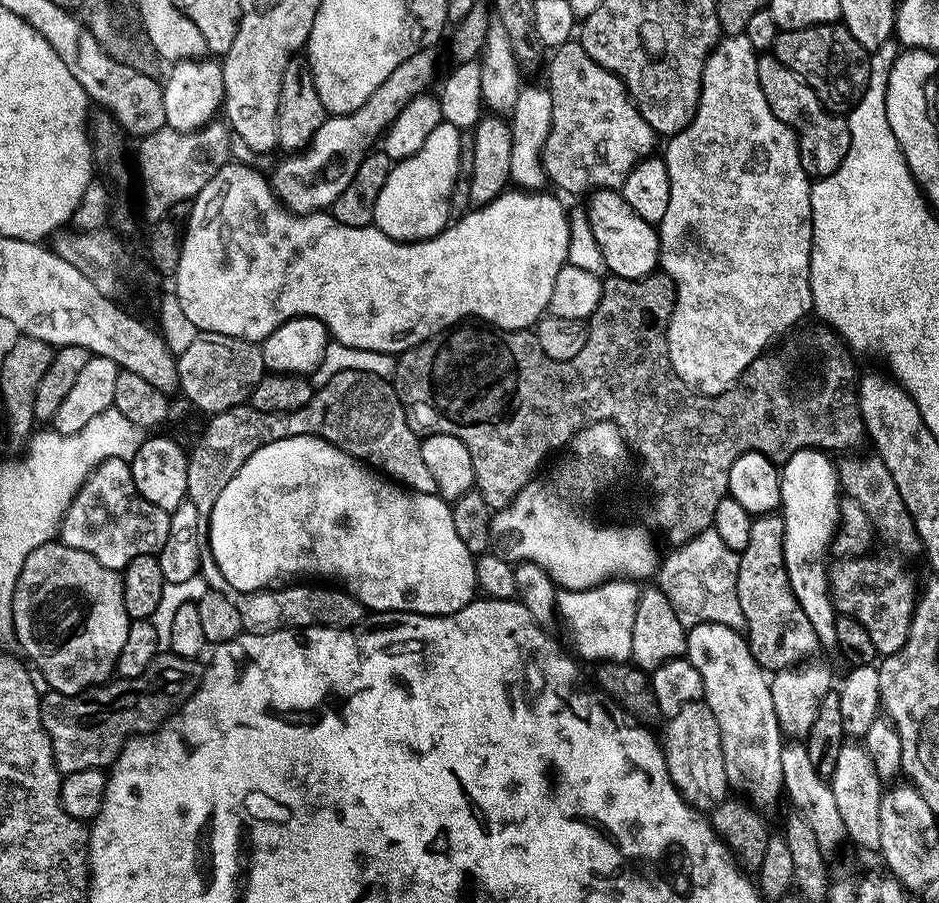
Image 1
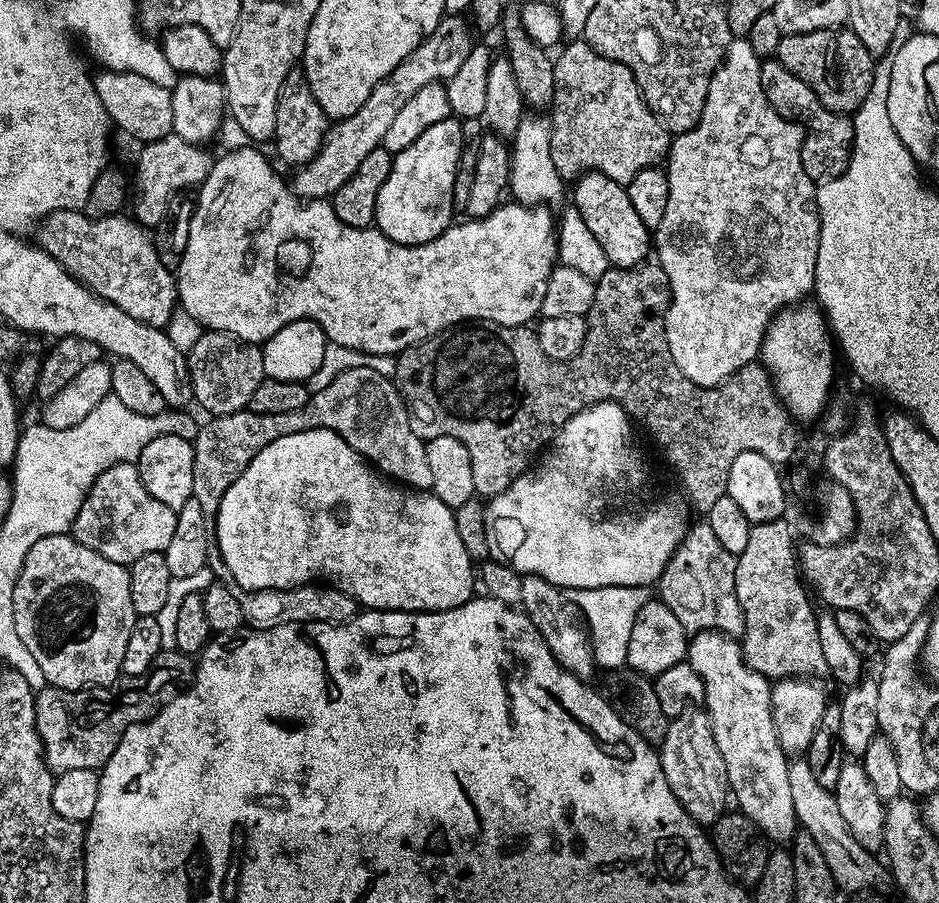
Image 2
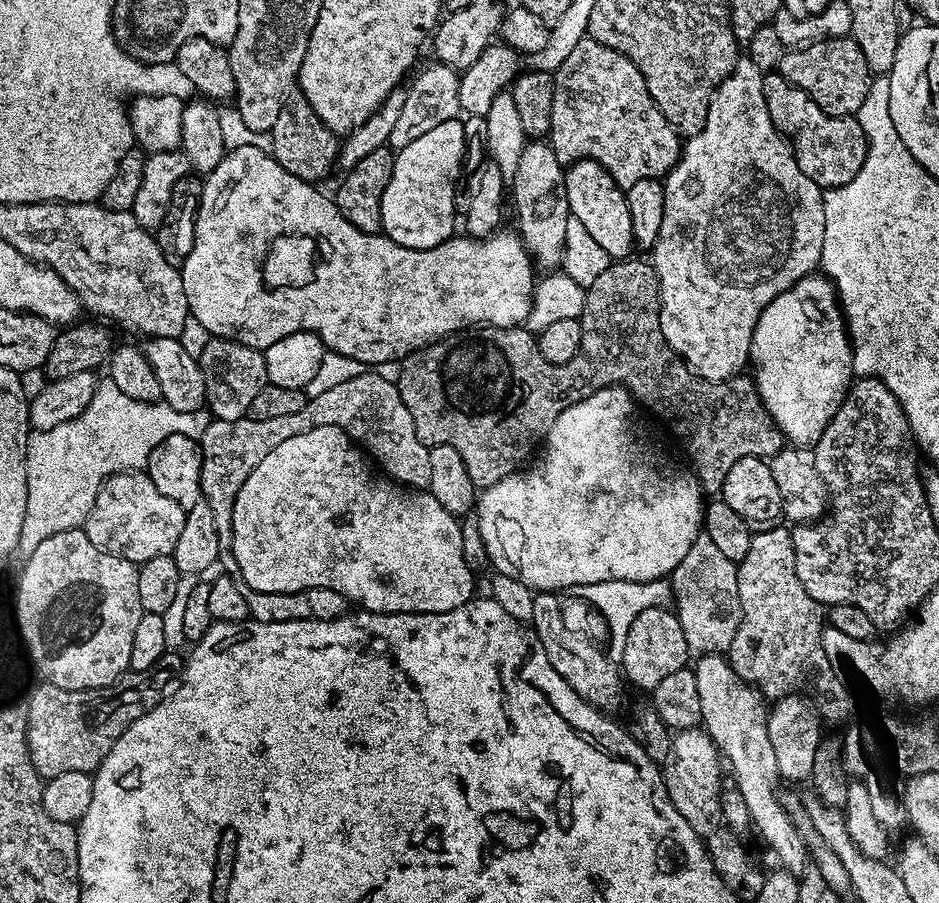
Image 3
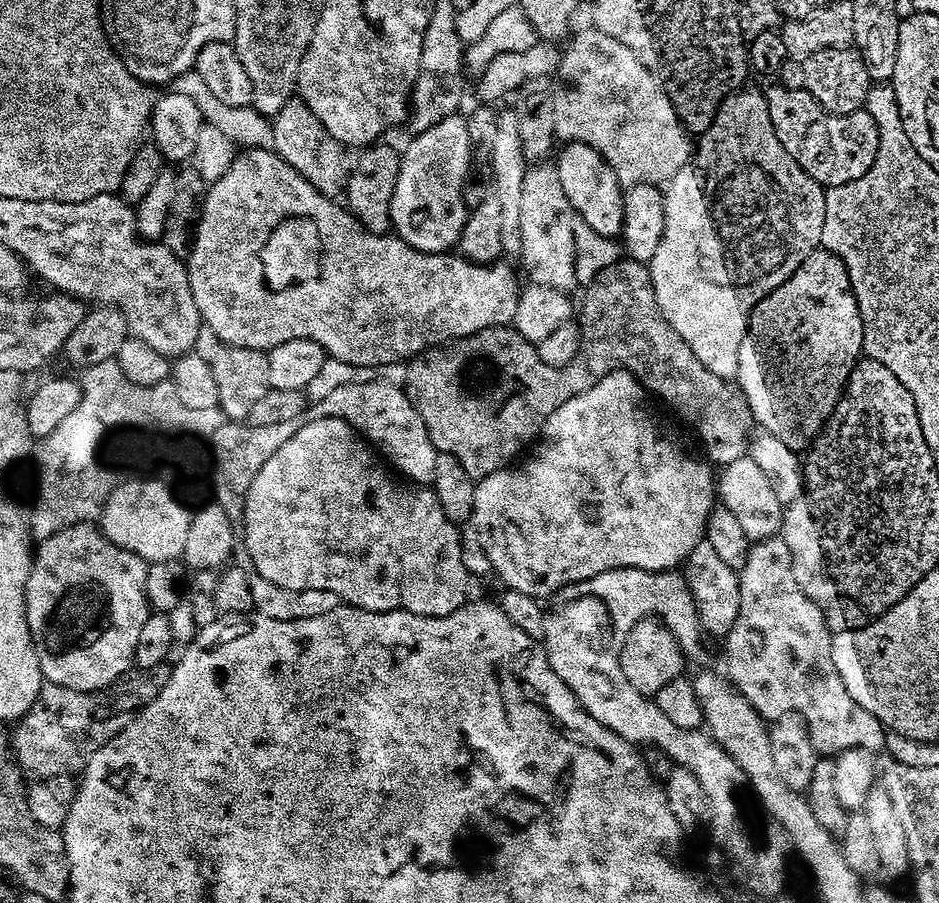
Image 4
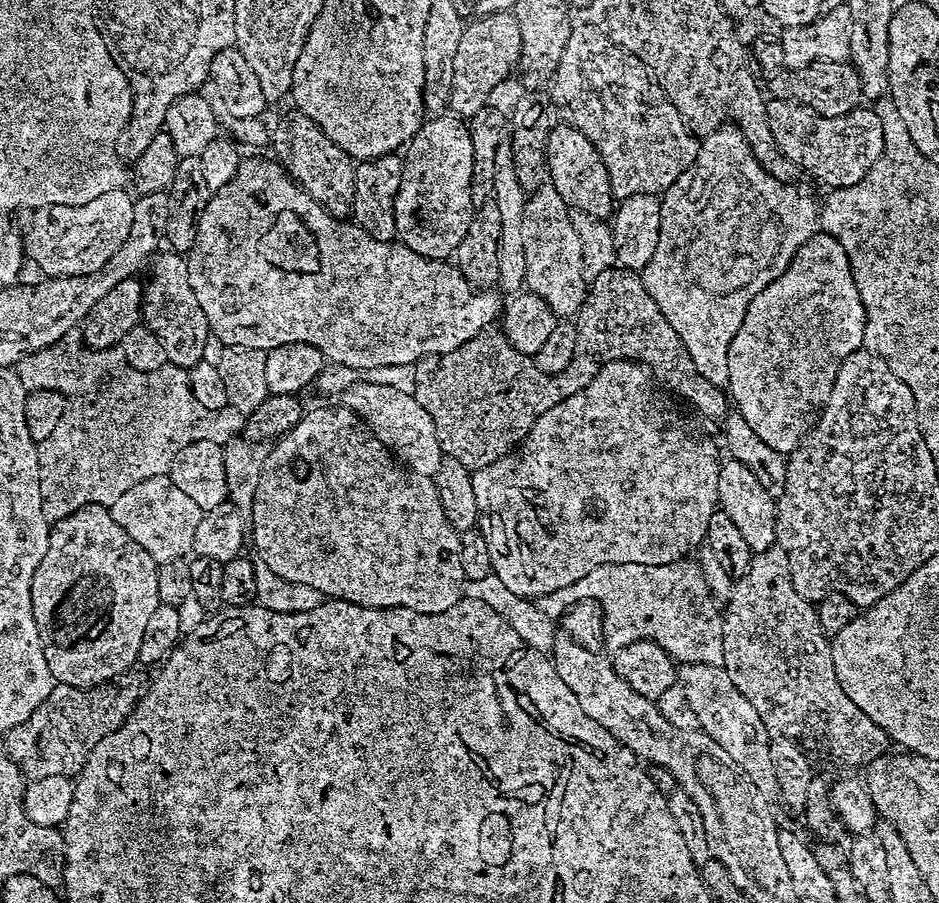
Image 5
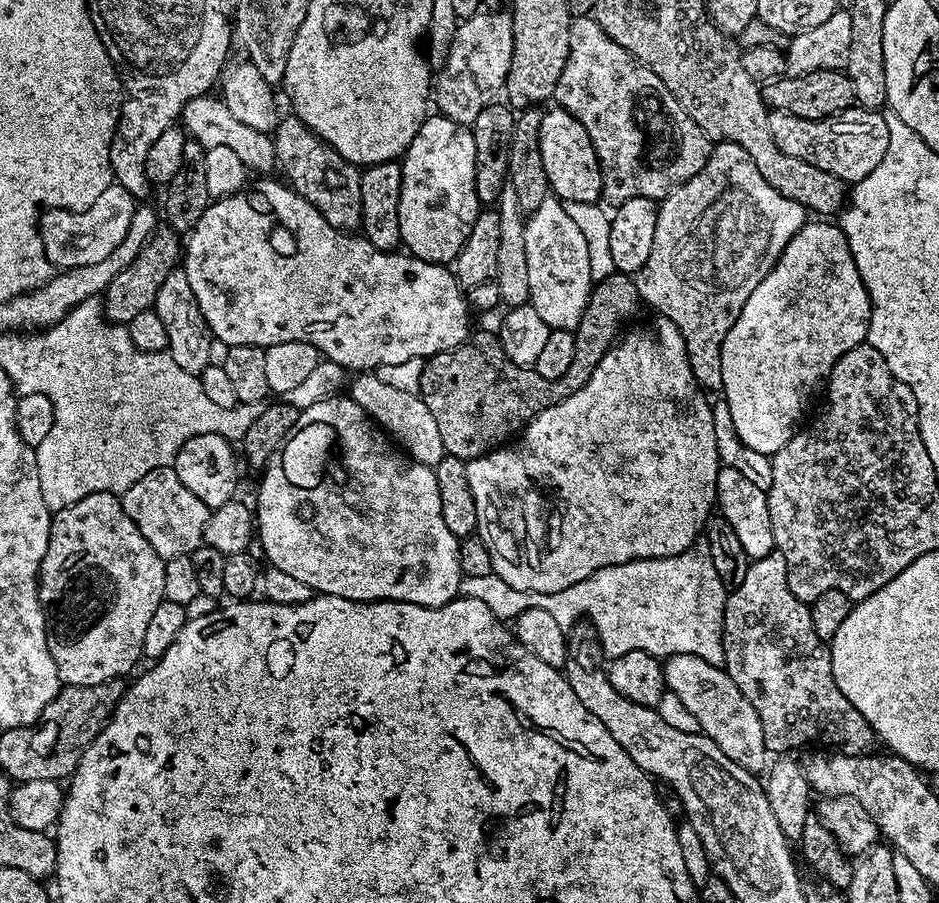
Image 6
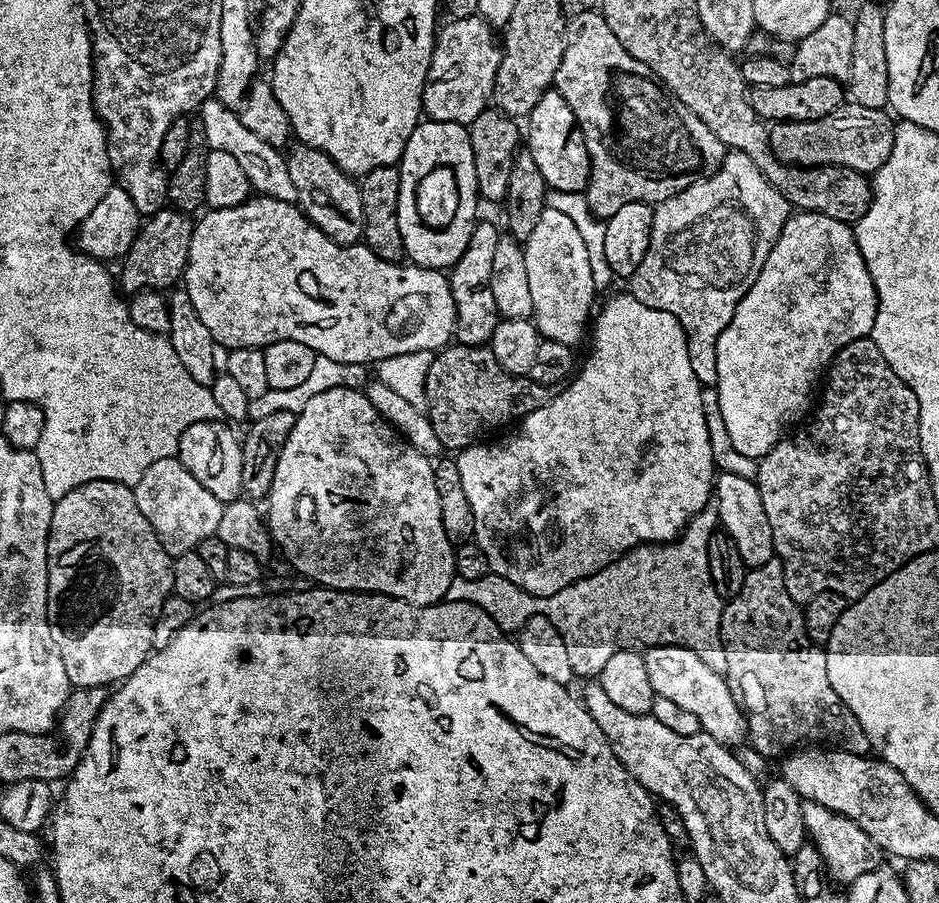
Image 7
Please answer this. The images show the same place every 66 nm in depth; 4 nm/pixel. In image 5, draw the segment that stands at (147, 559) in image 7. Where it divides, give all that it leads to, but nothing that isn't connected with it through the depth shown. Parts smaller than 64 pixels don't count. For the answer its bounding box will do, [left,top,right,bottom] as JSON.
[30,504,158,688]

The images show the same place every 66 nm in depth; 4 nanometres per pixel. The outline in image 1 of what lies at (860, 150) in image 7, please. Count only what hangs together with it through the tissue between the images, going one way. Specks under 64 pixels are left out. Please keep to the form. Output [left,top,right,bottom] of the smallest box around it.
[756,55,852,178]

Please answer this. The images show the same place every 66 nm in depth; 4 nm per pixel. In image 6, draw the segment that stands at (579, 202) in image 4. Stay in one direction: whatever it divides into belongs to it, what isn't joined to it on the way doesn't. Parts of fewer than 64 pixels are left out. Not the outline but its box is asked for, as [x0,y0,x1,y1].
[540,108,604,204]

